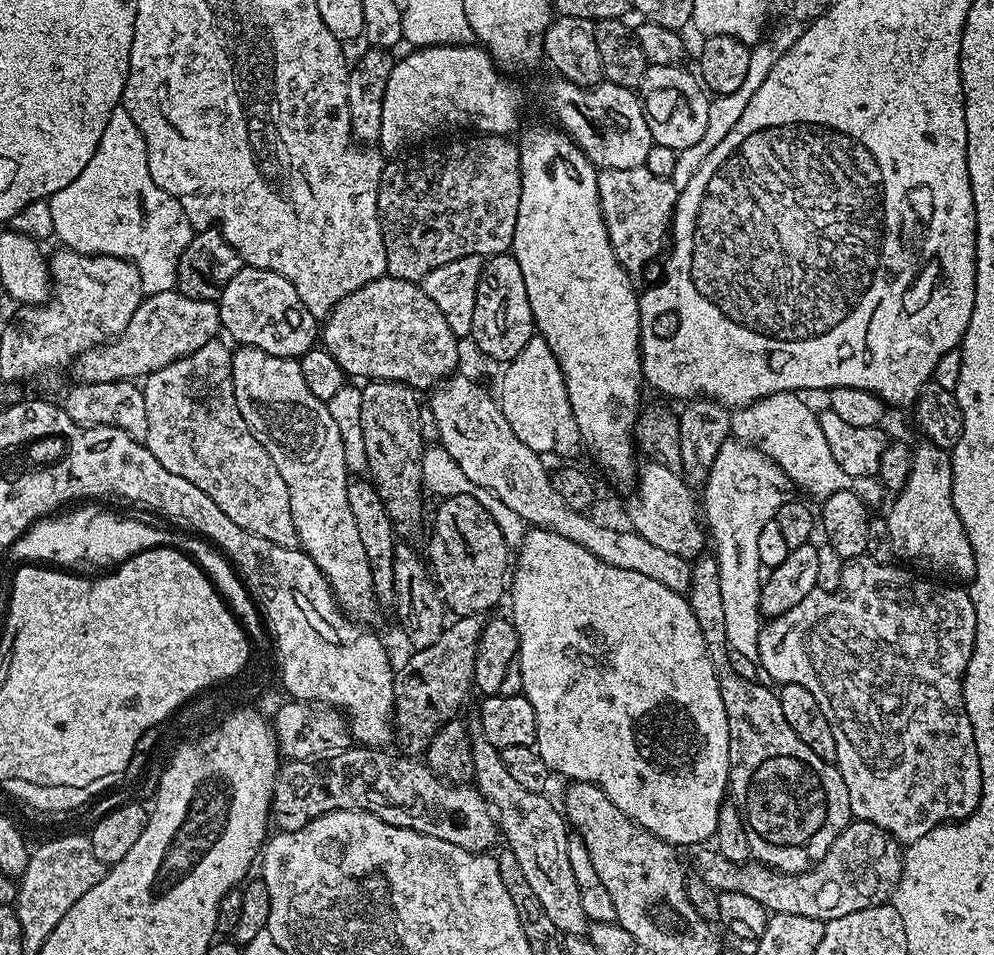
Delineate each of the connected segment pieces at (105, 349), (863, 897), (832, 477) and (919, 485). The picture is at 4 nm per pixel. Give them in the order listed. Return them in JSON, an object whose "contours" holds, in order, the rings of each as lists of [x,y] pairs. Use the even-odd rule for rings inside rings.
{"contours":[[[[175,290],[144,296],[138,310],[134,310],[126,330],[103,344],[86,349],[81,356],[76,357],[70,371],[81,384],[115,380],[136,382],[154,370],[162,370],[162,366],[168,366],[170,362],[192,354],[206,342],[217,339],[221,328],[220,306],[217,301],[190,298]]],[[[853,819],[834,838],[830,850],[807,872],[780,872],[759,862],[741,866],[724,858],[715,847],[695,849],[692,864],[700,871],[700,880],[717,893],[741,892],[758,902],[769,913],[802,914],[802,918],[829,921],[885,903],[895,893],[902,874],[904,853],[899,840],[865,820]]],[[[779,392],[761,396],[753,404],[746,404],[731,413],[731,435],[739,441],[751,444],[769,456],[774,463],[788,475],[791,483],[809,492],[812,496],[823,498],[852,488],[854,477],[846,474],[830,454],[830,445],[822,434],[820,417],[803,400],[803,395],[794,392]]],[[[929,442],[915,445],[910,478],[906,478],[906,486],[895,493],[893,500],[896,501],[892,509],[886,512],[890,542],[894,542],[897,557],[905,565],[925,577],[939,578],[956,586],[967,585],[975,578],[976,555],[966,538],[962,518],[954,510],[952,457],[945,449]]]]}

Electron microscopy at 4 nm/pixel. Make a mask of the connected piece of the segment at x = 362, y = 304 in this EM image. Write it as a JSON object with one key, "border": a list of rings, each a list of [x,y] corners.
{"border":[[[387,274],[382,279],[375,279],[340,300],[325,317],[324,323],[320,330],[321,345],[349,377],[356,376],[370,382],[400,381],[423,392],[459,369],[459,337],[453,334],[438,306],[415,281],[395,279]]]}

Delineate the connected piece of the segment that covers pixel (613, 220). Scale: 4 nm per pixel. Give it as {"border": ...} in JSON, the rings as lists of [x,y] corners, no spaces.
{"border":[[[648,166],[630,170],[602,168],[596,174],[600,209],[610,246],[620,265],[633,278],[639,277],[639,272],[659,254],[663,244],[665,247],[676,210],[678,189],[672,185],[671,179],[664,177],[663,180],[650,169]]]}

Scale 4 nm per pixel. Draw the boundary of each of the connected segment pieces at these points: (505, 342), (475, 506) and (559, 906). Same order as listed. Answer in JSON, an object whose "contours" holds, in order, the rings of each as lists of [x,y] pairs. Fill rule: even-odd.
{"contours":[[[[511,254],[490,256],[485,259],[484,272],[478,282],[478,298],[474,302],[474,326],[471,343],[474,342],[492,360],[513,360],[530,342],[534,334],[530,298],[526,298],[526,282],[522,282],[522,270]]],[[[458,494],[445,496],[437,504],[440,505],[436,508],[426,560],[447,611],[456,612],[452,614],[457,617],[491,613],[500,595],[506,592],[506,581],[510,576],[510,545],[482,502]]],[[[482,734],[472,736],[472,757],[474,758],[474,774],[472,780],[474,787],[482,794],[482,798],[492,809],[492,814],[496,818],[496,826],[502,840],[505,840],[507,851],[518,858],[518,866],[522,866],[522,874],[530,882],[534,895],[538,897],[538,902],[542,902],[542,910],[546,910],[550,922],[564,936],[587,936],[590,921],[586,918],[586,910],[582,910],[582,901],[578,894],[578,882],[574,882],[574,870],[570,866],[570,854],[567,850],[568,837],[570,835],[570,825],[561,809],[556,808],[547,800],[544,792],[525,790],[521,784],[510,773],[506,771],[506,766],[502,766],[500,749]]]]}

